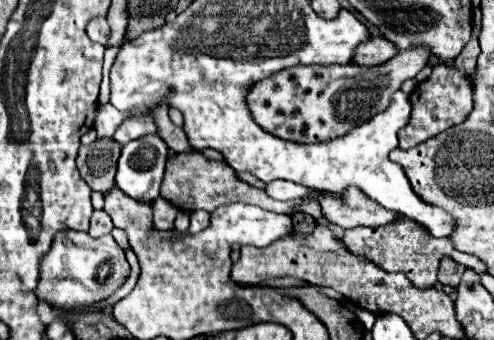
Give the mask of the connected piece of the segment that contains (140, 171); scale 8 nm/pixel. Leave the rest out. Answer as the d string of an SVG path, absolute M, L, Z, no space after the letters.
M157 134L143 136L139 140L133 140L123 146L119 166L117 166L117 176L115 176L115 186L125 192L129 198L135 198L137 202L143 204L153 204L153 200L159 196L159 186L163 182L165 174L165 162L167 162L169 148L163 138Z

